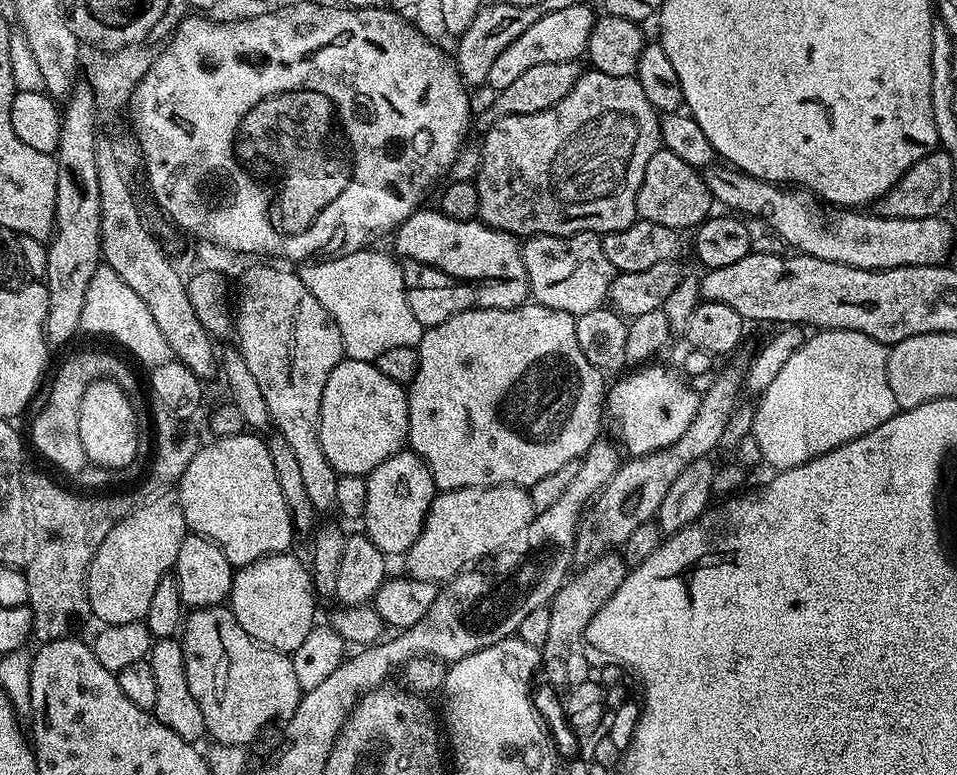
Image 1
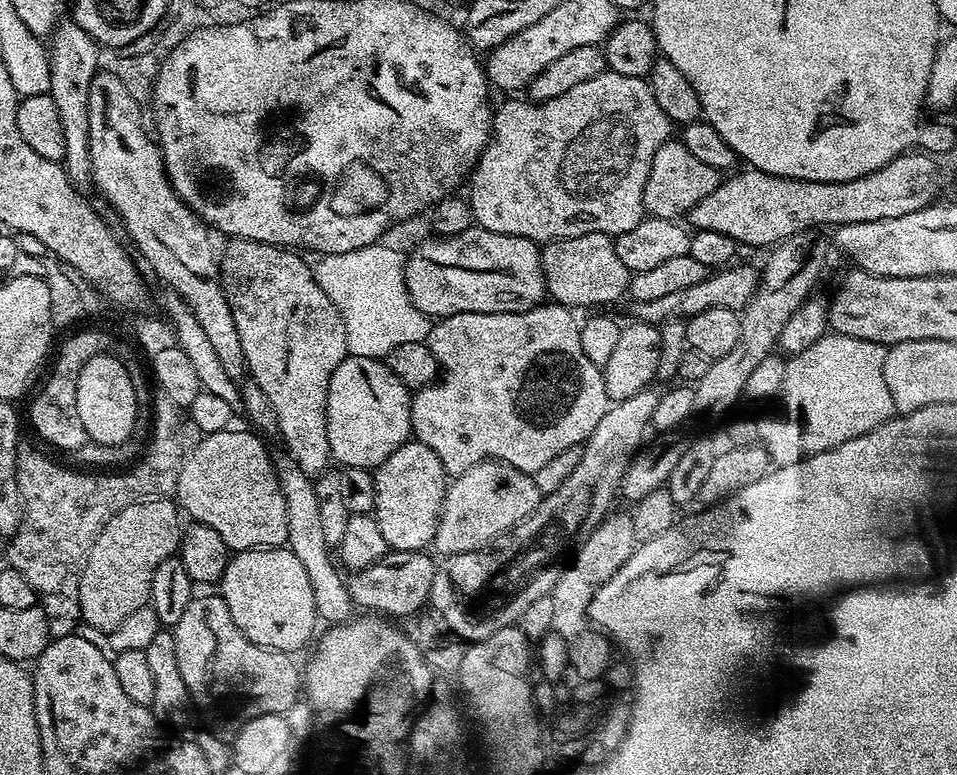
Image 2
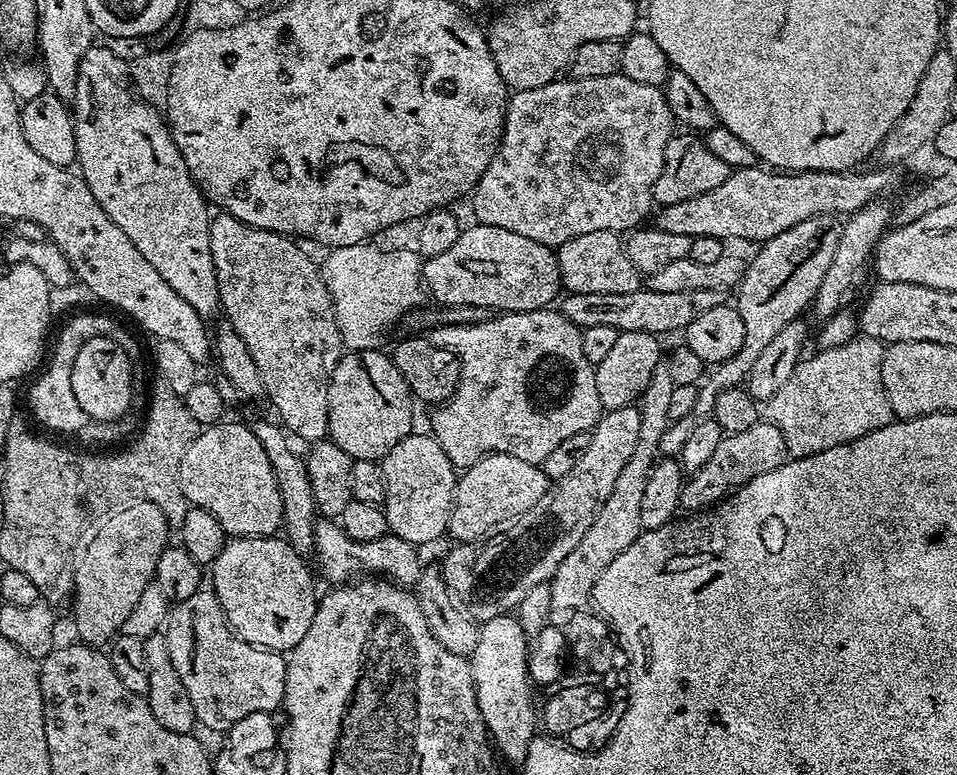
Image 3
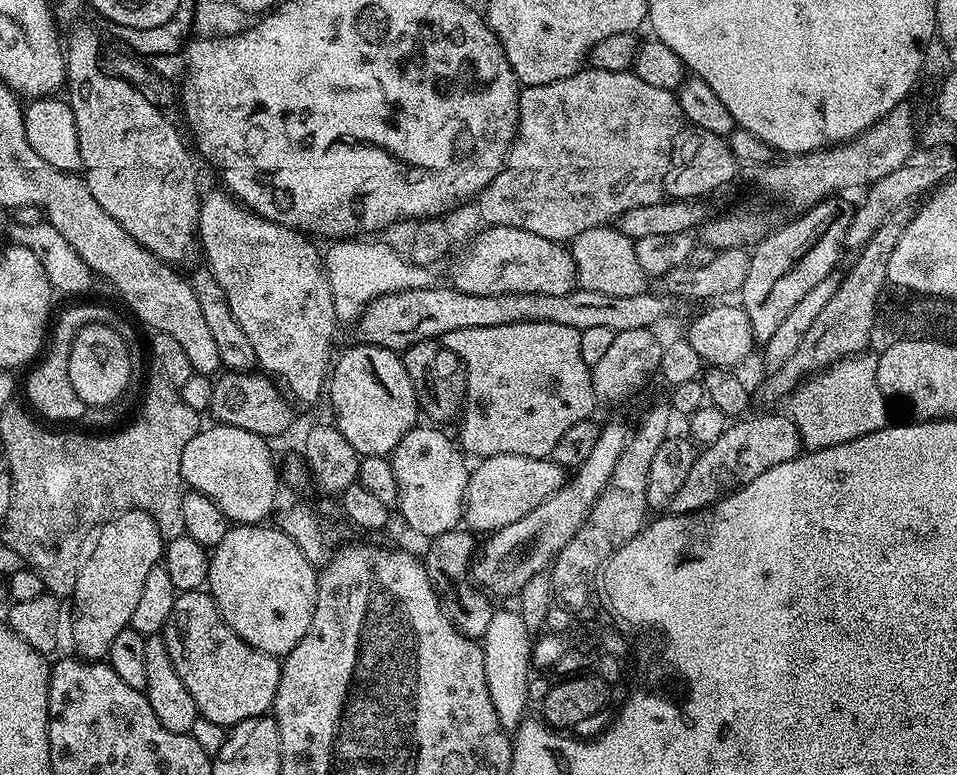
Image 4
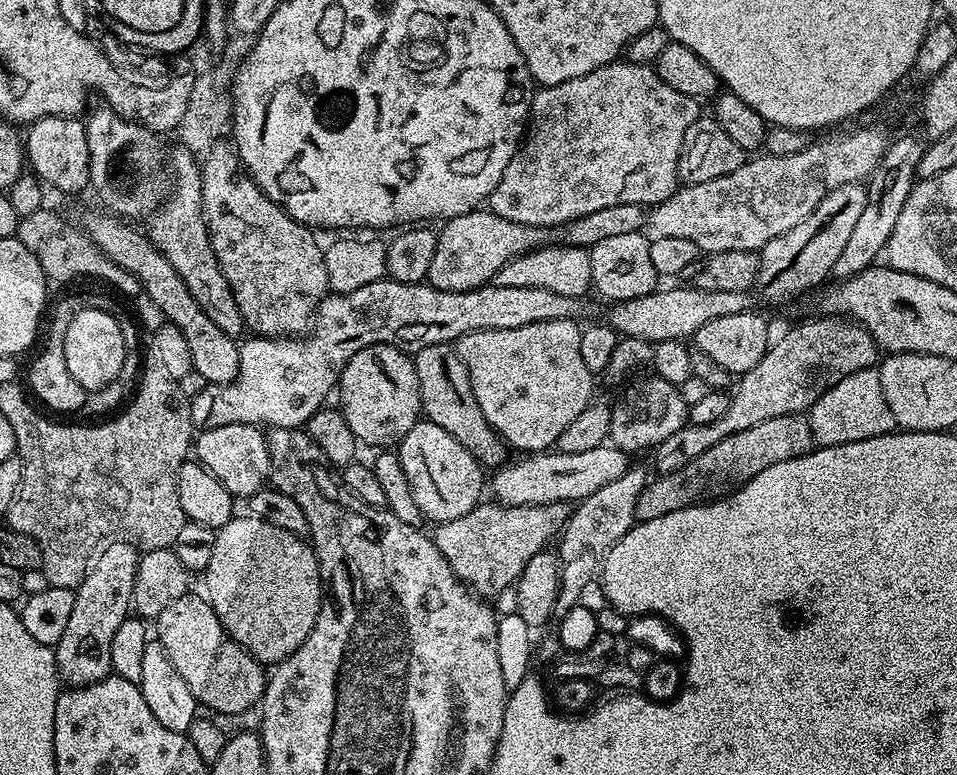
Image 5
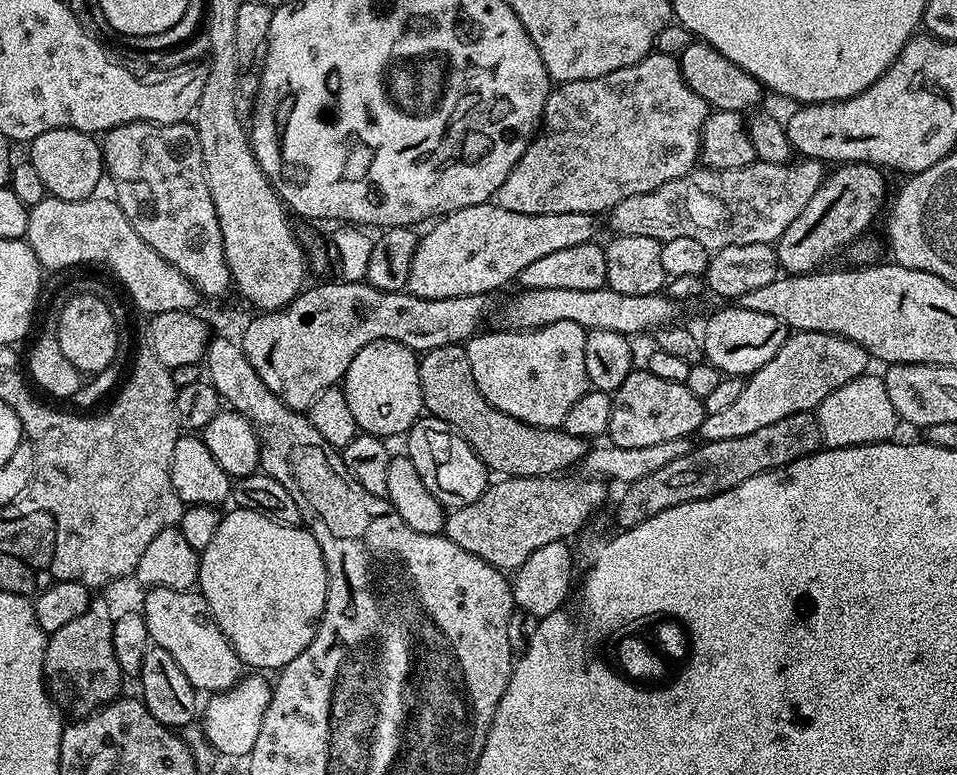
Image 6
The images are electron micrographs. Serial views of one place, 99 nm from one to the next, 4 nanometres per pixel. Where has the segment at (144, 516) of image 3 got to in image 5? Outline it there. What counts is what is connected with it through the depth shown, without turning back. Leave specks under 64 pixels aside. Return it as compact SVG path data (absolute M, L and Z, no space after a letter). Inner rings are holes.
M116 538L99 549L92 561L86 578L74 589L74 611L70 613L70 622L66 625L62 638L56 645L56 671L65 685L85 688L99 680L113 675L110 662L110 642L122 622L129 619L134 601L134 582L141 553L135 544ZM129 608L129 612L128 612Z

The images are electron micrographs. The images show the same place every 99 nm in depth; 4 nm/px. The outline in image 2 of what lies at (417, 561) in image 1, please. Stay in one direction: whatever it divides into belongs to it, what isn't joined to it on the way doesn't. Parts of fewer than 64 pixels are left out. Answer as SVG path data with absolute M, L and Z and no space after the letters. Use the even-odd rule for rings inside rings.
M484 460L478 466L470 466L470 470L449 483L448 490L444 493L434 548L440 551L441 557L488 548L522 523L540 506L541 499L542 493L538 490L535 479L514 466L503 464L500 460Z

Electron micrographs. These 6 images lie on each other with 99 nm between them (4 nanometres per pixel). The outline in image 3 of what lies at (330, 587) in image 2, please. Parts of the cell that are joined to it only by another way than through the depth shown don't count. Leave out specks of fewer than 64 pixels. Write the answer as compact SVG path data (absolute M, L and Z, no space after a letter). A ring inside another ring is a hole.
M260 418L249 421L249 428L255 437L262 444L270 466L274 469L275 481L282 497L283 518L282 524L284 534L296 553L308 556L313 553L313 526L316 521L318 509L313 498L313 491L310 487L310 478L305 459L300 457L292 450L287 433L277 424L270 423ZM288 439L288 440L287 440Z

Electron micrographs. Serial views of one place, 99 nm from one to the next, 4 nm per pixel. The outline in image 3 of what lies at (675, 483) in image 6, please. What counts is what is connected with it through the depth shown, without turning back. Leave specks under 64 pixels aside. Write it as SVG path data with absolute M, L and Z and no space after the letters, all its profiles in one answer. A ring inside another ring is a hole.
M762 418L754 426L750 426L750 430L727 433L718 442L718 450L710 454L706 466L702 466L702 470L691 473L685 479L680 490L680 508L710 508L720 503L724 497L732 495L746 482L758 478L758 474L766 474L766 470L777 468L779 464L784 463L787 456L782 430L778 430L778 426L767 419Z

